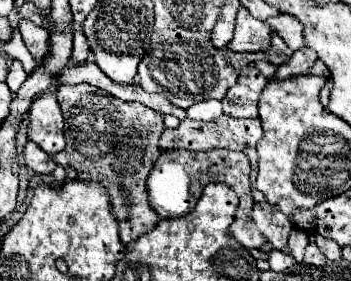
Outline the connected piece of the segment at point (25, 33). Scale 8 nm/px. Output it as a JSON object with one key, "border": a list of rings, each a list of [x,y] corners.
{"border":[[[20,20],[18,32],[22,34],[22,38],[24,38],[28,50],[32,52],[32,56],[34,56],[36,60],[42,60],[48,53],[48,30],[36,26],[36,24],[30,22],[30,20]]]}

